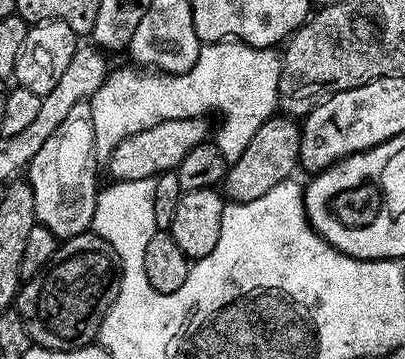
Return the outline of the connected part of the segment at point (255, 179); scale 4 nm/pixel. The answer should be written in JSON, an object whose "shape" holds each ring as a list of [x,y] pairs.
{"shape":[[[282,114],[271,116],[270,120],[260,126],[240,158],[236,158],[227,167],[224,181],[225,195],[235,204],[252,202],[252,198],[268,194],[272,186],[280,186],[280,182],[291,179],[295,175],[294,167],[297,169],[300,164],[298,155],[301,137],[302,129],[293,119]]]}

